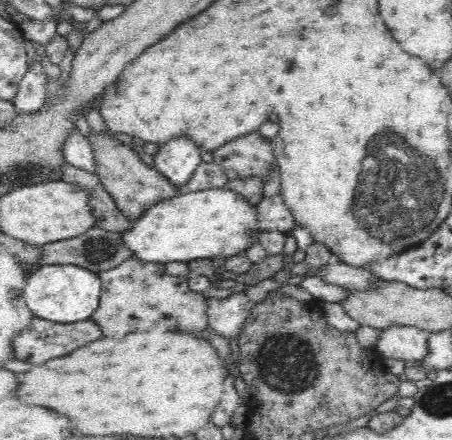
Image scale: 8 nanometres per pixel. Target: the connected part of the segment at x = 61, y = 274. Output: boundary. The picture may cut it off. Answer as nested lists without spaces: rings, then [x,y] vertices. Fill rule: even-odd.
[[[72,264],[42,265],[27,278],[21,296],[34,317],[52,322],[71,323],[91,318],[99,305],[102,287],[101,278],[83,267]]]

